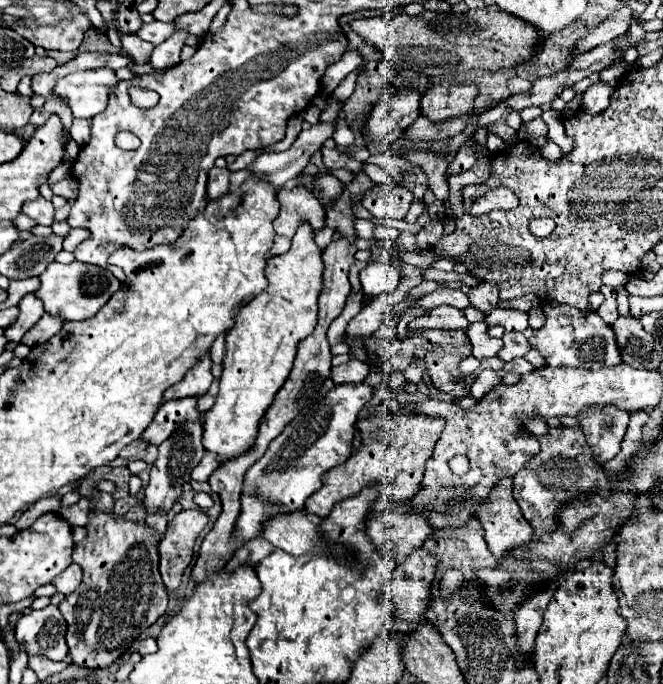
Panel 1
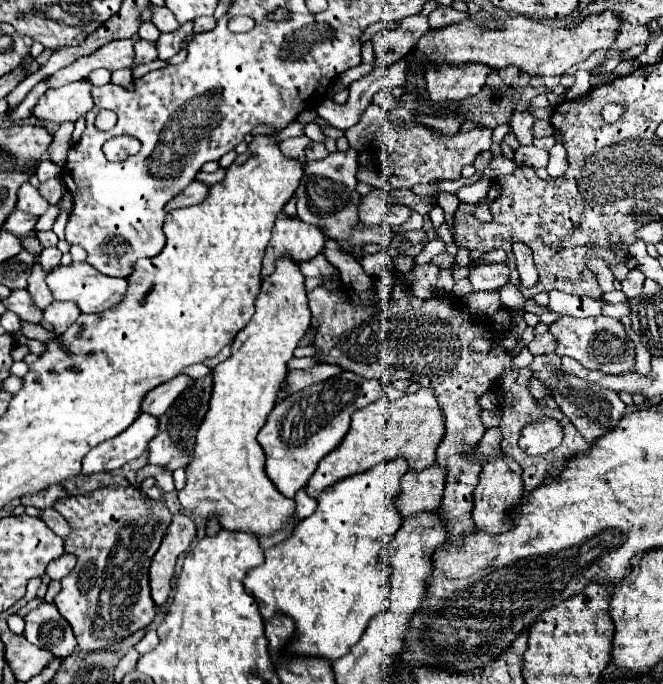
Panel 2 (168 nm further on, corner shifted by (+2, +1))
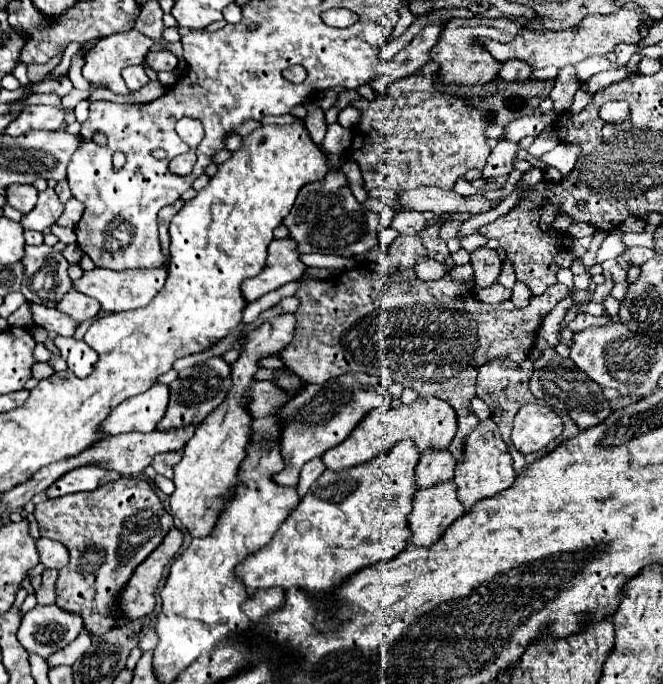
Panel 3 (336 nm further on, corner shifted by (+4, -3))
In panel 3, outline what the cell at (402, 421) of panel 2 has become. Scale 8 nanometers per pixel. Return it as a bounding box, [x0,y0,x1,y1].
[324,397,458,471]

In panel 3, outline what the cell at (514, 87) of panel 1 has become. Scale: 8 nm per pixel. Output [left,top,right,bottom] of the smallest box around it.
[498,59,532,81]

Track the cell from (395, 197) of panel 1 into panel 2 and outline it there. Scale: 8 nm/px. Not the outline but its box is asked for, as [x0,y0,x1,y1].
[386,203,410,229]

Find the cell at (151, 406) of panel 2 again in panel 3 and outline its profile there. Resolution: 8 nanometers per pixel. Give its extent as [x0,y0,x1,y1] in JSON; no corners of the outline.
[102,385,168,435]

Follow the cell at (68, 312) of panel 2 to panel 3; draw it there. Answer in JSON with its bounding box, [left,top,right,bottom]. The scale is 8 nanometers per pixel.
[56,289,100,323]

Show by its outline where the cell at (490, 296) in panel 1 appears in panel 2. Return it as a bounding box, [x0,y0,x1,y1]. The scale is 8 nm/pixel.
[470,263,508,291]

